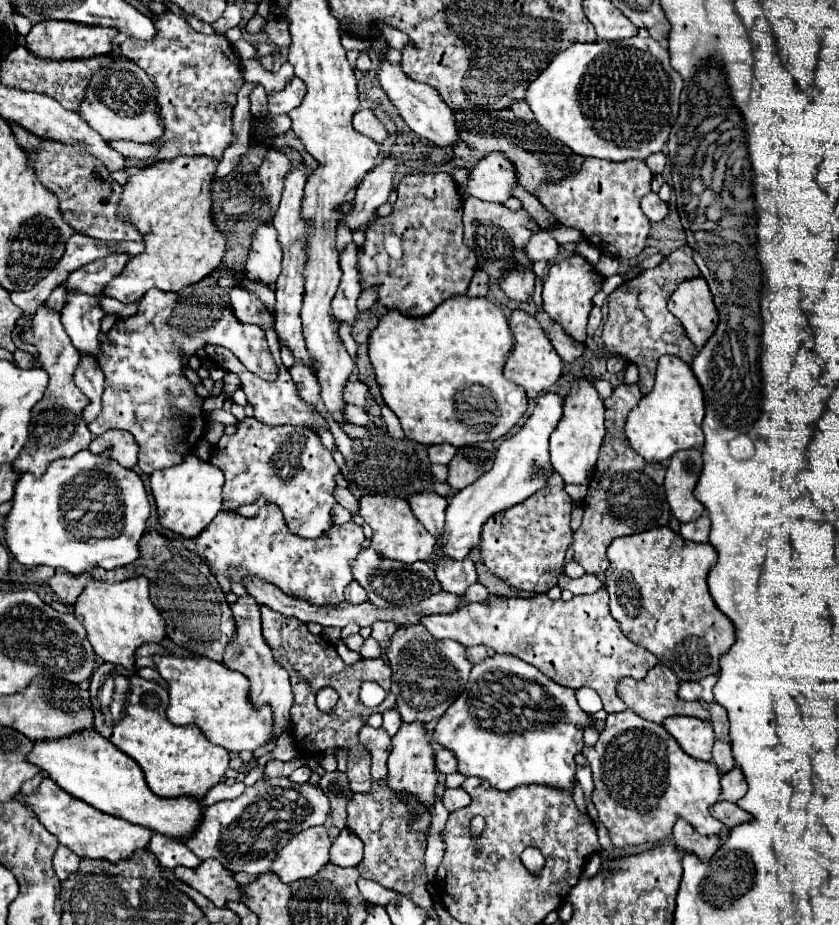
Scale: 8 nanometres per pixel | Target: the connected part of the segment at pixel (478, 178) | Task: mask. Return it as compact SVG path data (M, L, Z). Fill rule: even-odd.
M491 153L477 161L477 165L469 171L467 183L457 185L463 199L477 197L483 201L503 203L511 197L511 189L517 183L513 165L501 157L501 153Z

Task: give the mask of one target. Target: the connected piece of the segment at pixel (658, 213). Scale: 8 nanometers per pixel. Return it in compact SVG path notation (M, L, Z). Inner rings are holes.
M647 193L641 199L641 209L649 217L649 221L661 221L667 215L667 203L663 203L657 193Z

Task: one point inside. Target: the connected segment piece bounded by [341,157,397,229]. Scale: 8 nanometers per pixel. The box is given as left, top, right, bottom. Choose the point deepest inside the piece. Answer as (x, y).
(375, 189)

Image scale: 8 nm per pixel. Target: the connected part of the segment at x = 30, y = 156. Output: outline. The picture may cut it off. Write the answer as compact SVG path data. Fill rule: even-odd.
M43 139L35 151L27 151L27 165L35 171L37 179L59 197L59 211L77 233L103 241L141 241L141 235L133 225L125 225L117 217L117 201L121 197L121 185L111 179L107 167L87 153L79 145L63 145Z

